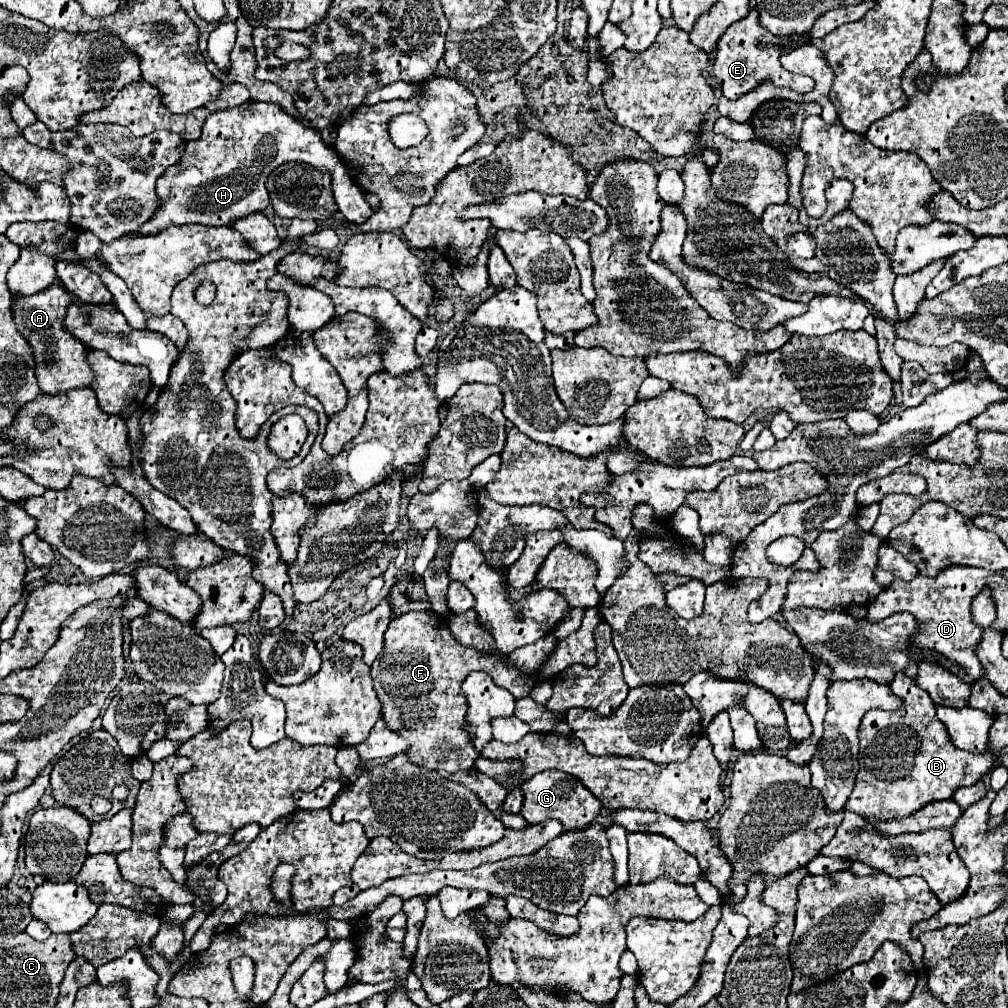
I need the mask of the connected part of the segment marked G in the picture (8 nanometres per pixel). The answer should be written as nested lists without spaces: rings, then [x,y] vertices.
[[[541,771],[537,775],[533,775],[529,781],[523,781],[521,785],[517,785],[521,791],[525,791],[525,805],[521,807],[521,817],[525,817],[525,821],[529,823],[541,823],[547,819],[559,819],[563,823],[563,829],[583,829],[587,827],[601,811],[601,803],[597,801],[597,797],[593,797],[593,793],[589,793],[589,789],[585,789],[585,785],[581,785],[581,781],[573,779],[569,773],[561,773],[561,771]]]

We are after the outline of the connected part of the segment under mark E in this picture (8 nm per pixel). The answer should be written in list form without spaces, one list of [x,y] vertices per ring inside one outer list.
[[[753,9],[745,19],[733,23],[725,35],[721,37],[721,41],[717,43],[717,57],[715,57],[715,65],[713,65],[713,73],[717,77],[717,83],[723,89],[723,95],[727,99],[737,99],[743,93],[751,91],[761,79],[773,79],[775,85],[779,87],[791,87],[799,93],[807,93],[813,89],[813,79],[805,77],[805,75],[795,75],[789,73],[787,69],[781,67],[779,63],[779,53],[773,51],[773,47],[757,47],[757,11]]]

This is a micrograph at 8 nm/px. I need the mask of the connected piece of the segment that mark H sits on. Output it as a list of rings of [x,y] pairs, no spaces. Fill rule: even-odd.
[[[247,101],[245,105],[215,111],[207,117],[201,137],[187,141],[181,161],[157,179],[159,207],[137,233],[153,235],[169,225],[191,223],[229,225],[233,219],[263,211],[269,205],[265,179],[277,165],[287,161],[309,163],[319,173],[329,173],[335,203],[345,219],[353,223],[369,219],[371,207],[365,201],[365,193],[349,179],[335,149],[325,145],[319,131],[305,127],[299,119],[285,113],[285,109],[277,109],[277,105]]]

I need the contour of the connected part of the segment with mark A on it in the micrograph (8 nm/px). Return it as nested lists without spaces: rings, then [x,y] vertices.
[[[53,283],[45,291],[31,297],[21,297],[11,305],[17,329],[33,347],[37,363],[37,381],[45,393],[67,393],[69,389],[89,387],[93,383],[93,371],[87,363],[85,345],[63,327],[65,307],[69,305],[69,301],[71,299],[67,291],[59,283]]]

